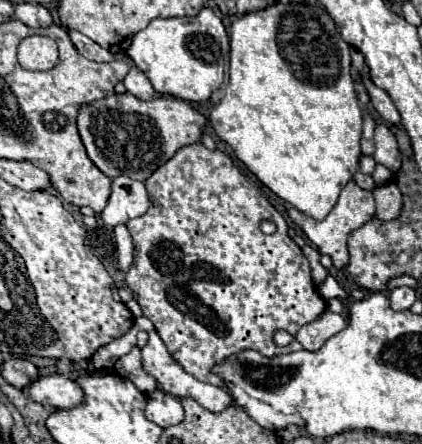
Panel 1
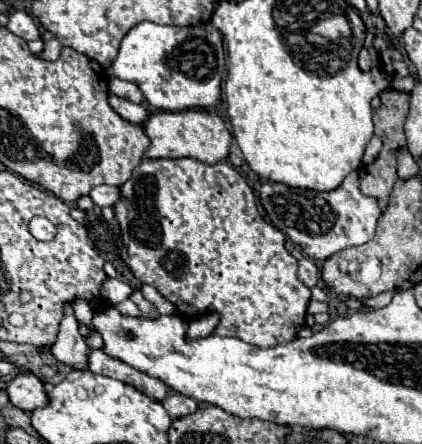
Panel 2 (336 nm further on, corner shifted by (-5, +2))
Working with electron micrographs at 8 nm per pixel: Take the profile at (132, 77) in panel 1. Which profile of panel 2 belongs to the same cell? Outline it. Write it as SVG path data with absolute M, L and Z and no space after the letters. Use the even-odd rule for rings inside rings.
M111 77L109 79L109 93L117 95L117 97L123 97L127 101L133 101L133 103L143 103L143 93L131 81L123 81L123 79Z

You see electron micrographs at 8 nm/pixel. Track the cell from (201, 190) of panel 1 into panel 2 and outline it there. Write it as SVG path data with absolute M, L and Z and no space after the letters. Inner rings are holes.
M143 159L141 165L133 169L131 179L127 183L123 183L119 187L119 191L121 191L121 197L113 205L113 209L115 209L115 217L117 217L121 233L123 233L123 245L127 247L127 253L129 253L129 269L133 271L133 275L141 283L155 287L167 301L171 301L177 307L179 317L189 321L189 319L195 319L197 315L217 311L221 315L221 323L217 325L215 335L239 337L241 341L257 345L261 349L267 349L267 347L273 347L273 345L285 345L285 343L295 339L297 331L305 325L305 313L307 313L307 305L311 301L311 291L309 291L309 287L305 287L297 279L297 261L285 249L285 235L281 231L277 231L273 225L263 221L263 217L257 211L253 189L235 171L235 167L227 165L227 161L219 161L215 165L205 165L197 159Z

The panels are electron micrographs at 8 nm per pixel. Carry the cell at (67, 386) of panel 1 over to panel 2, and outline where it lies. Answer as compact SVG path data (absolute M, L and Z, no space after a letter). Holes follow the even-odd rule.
M19 373L9 383L7 397L15 407L19 407L27 413L31 413L39 407L45 407L49 403L45 389L43 389L43 383L33 373Z

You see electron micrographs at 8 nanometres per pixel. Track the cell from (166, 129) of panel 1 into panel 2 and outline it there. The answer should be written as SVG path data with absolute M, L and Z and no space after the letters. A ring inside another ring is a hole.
M187 109L187 111L157 111L149 115L143 123L145 133L151 139L151 147L147 149L145 157L159 159L159 157L191 157L203 161L207 165L225 161L231 149L233 137L229 135L223 119L219 115L211 115L201 109Z

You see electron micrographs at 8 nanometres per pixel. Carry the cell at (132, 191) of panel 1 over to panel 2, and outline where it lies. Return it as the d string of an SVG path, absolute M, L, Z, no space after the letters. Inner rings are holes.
M97 185L91 189L89 197L93 199L95 205L99 207L107 207L107 205L115 205L119 199L119 187L111 187L111 185Z

